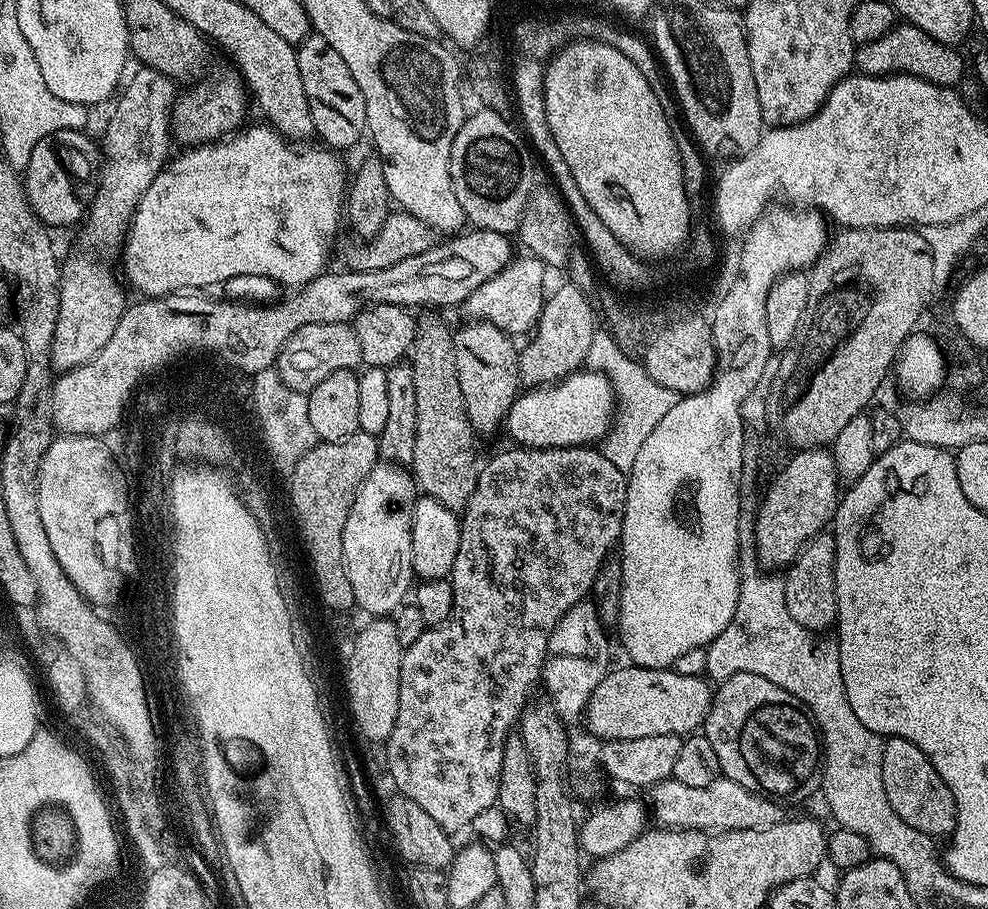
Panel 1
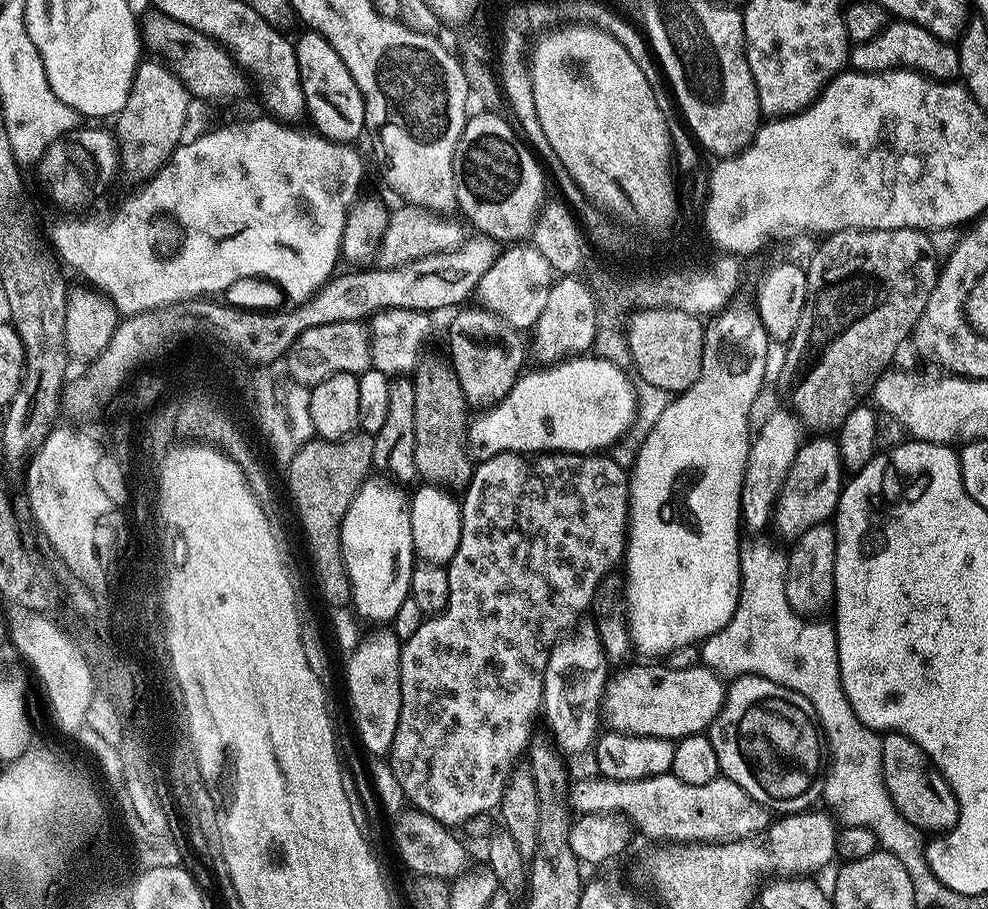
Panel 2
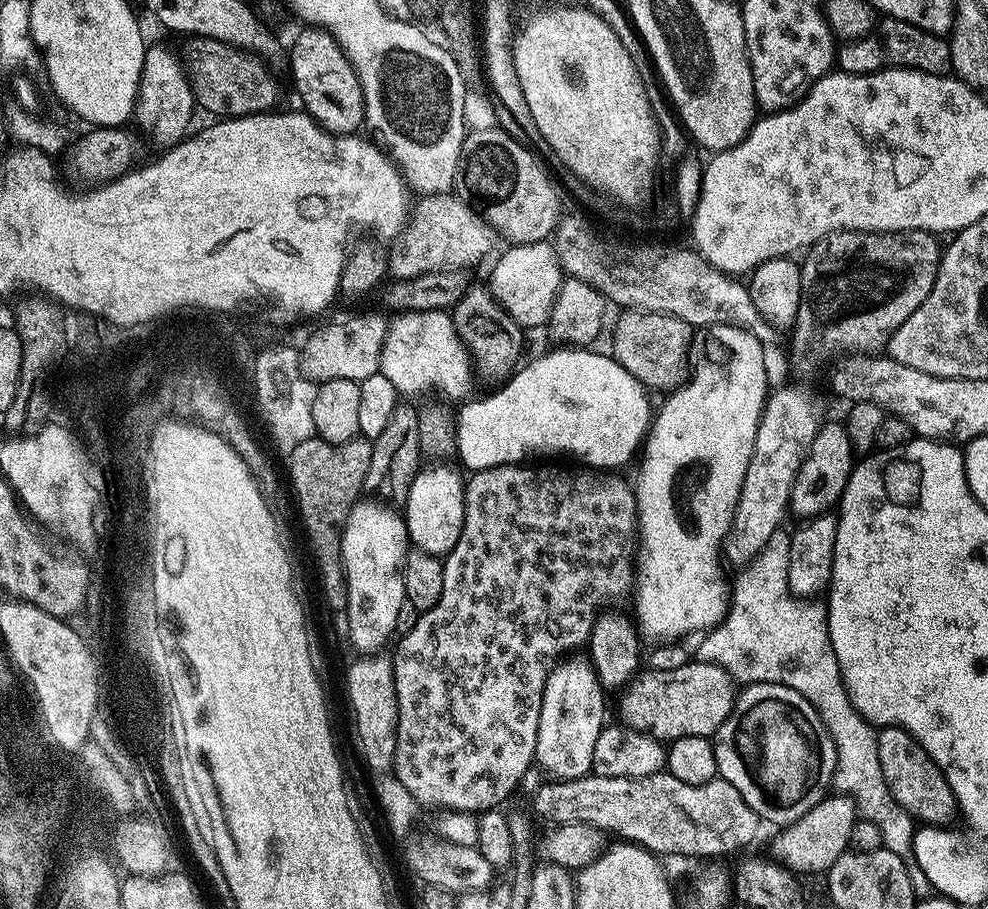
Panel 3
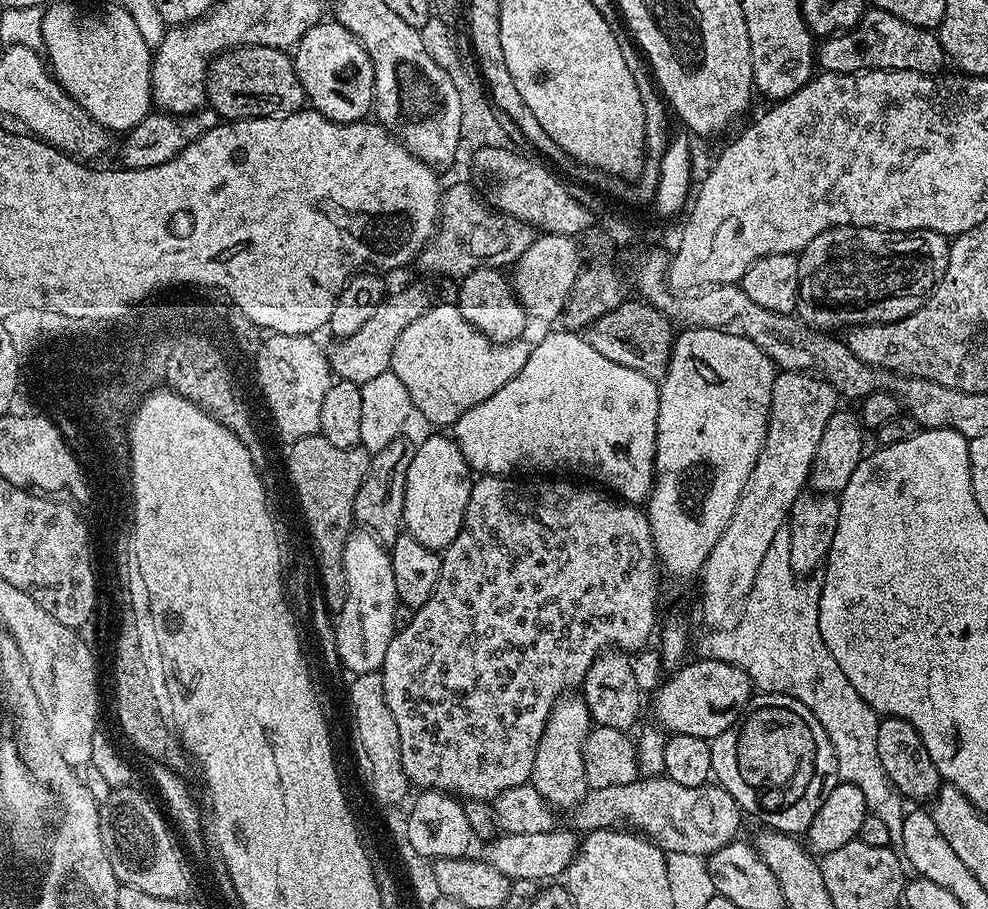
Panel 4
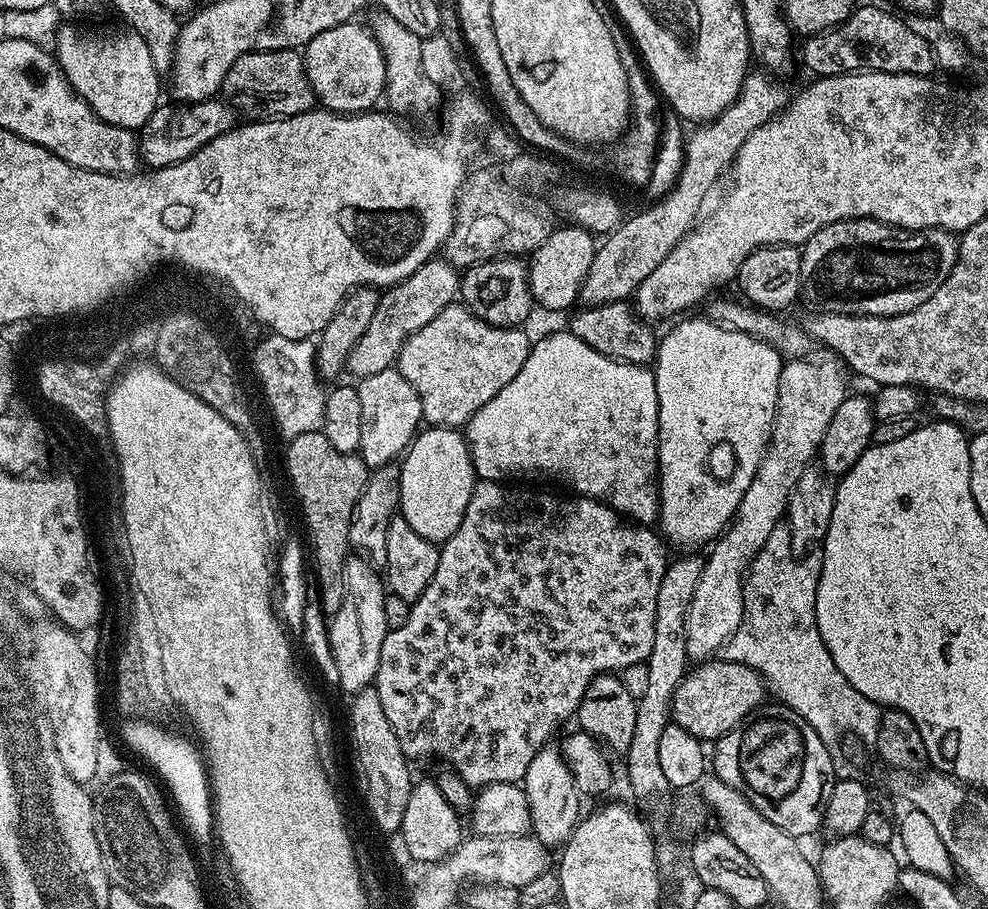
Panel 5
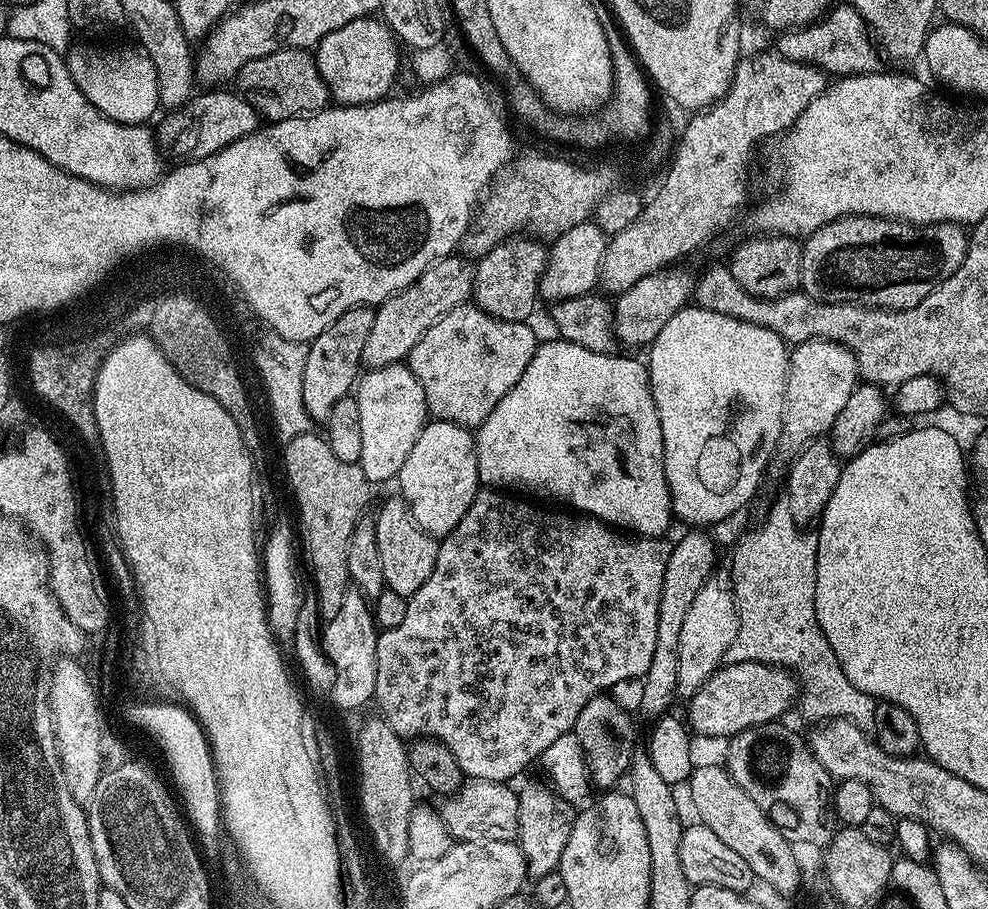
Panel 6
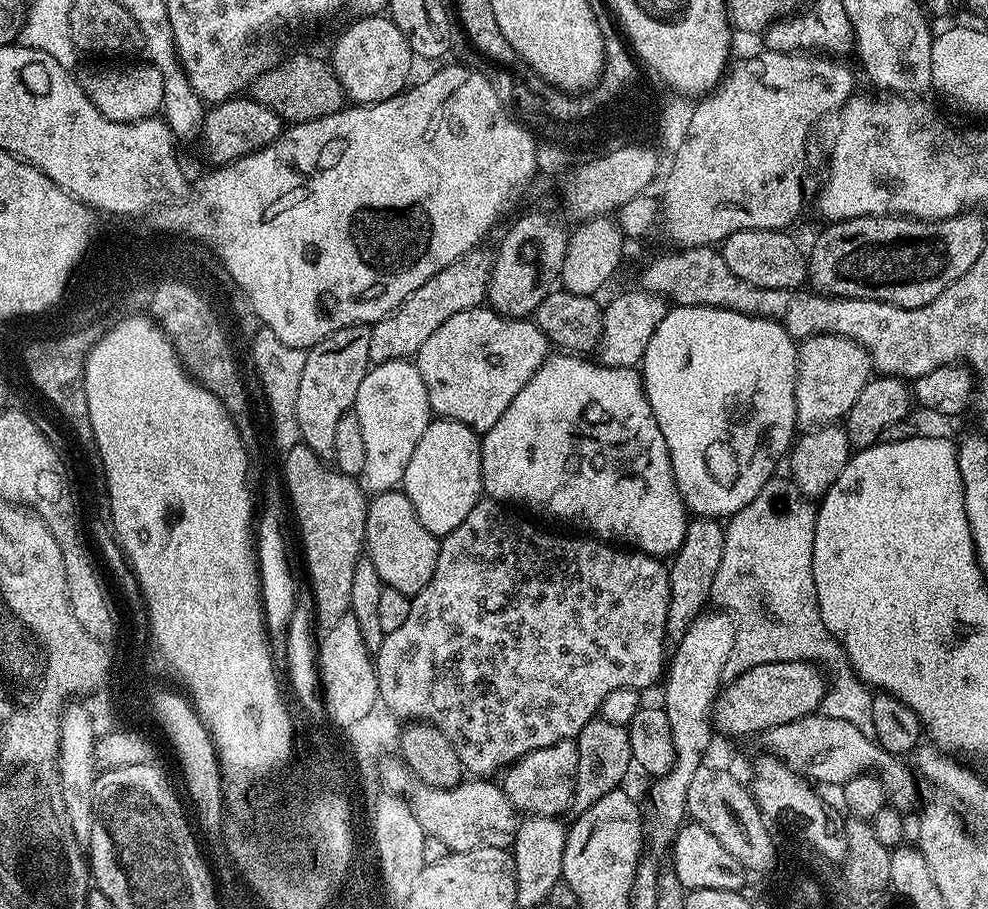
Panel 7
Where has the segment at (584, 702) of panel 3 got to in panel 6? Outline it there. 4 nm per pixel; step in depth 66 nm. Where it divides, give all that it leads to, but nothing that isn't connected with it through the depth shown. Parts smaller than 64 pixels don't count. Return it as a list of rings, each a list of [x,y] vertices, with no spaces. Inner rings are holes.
[[[547,783],[528,784],[518,792],[518,843],[520,852],[524,855],[524,862],[528,865],[529,877],[539,878],[557,871],[562,858],[562,850],[566,850],[566,838],[570,838],[572,822],[576,819],[578,812],[573,801],[563,800]]]

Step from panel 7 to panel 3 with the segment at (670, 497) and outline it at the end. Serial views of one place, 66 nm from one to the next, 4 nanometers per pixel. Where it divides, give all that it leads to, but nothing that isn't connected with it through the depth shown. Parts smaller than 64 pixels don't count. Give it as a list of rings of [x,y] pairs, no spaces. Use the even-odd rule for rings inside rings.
[[[556,346],[553,352],[548,352],[545,356],[540,356],[537,360],[532,360],[524,369],[511,373],[509,384],[501,386],[497,392],[492,392],[489,396],[484,396],[481,400],[477,398],[469,399],[467,402],[459,405],[460,413],[455,413],[454,423],[456,426],[456,451],[455,455],[460,456],[459,463],[470,468],[473,473],[486,470],[492,467],[502,467],[504,465],[523,465],[527,456],[573,456],[576,460],[581,460],[581,465],[587,466],[592,470],[618,470],[623,464],[628,464],[641,451],[642,445],[648,435],[648,429],[654,419],[654,408],[648,405],[649,389],[644,387],[642,382],[638,382],[638,378],[634,378],[634,374],[630,374],[630,370],[626,370],[617,360],[612,359],[611,355],[600,352],[588,352],[584,346]]]

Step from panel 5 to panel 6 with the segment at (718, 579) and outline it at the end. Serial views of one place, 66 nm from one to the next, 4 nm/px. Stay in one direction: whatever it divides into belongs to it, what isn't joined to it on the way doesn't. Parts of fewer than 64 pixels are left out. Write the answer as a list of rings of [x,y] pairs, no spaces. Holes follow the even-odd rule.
[[[807,340],[795,345],[788,358],[786,398],[779,447],[788,458],[806,444],[831,433],[838,410],[846,406],[850,394],[858,386],[854,354],[846,346],[829,340]],[[709,582],[698,590],[690,611],[682,622],[678,637],[678,684],[677,693],[690,698],[707,682],[717,668],[725,663],[730,646],[738,634],[740,612],[736,608],[736,598],[727,587]]]

